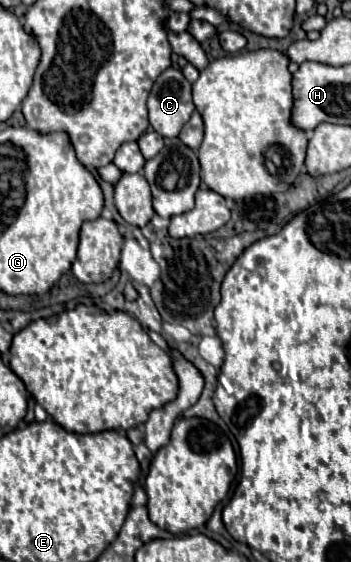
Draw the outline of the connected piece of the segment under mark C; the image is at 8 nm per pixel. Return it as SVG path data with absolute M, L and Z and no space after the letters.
M167 68L155 80L149 94L149 122L165 138L175 138L195 110L191 100L191 82L177 68Z

